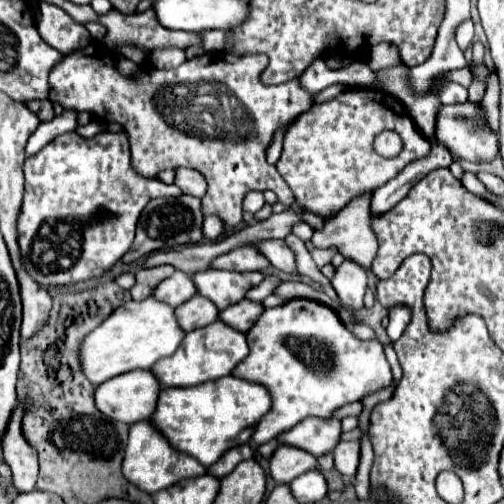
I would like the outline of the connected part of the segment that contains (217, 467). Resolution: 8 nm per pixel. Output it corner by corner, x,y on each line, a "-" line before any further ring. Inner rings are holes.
245,443
245,445
239,445
239,447
233,447
233,449
225,451
225,453
219,457
219,461
213,463
213,465
207,469
207,473
209,473
209,475
215,475
217,479
221,479
221,477
225,477
227,473
231,473
237,463
241,463
241,461
245,461
245,459
251,459
251,457
253,457
253,449
251,449
247,443

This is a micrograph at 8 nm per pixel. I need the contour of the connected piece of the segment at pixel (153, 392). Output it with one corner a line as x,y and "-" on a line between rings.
131,371
99,385
95,389
95,407
109,419
133,425
151,417
157,395
159,383
151,371

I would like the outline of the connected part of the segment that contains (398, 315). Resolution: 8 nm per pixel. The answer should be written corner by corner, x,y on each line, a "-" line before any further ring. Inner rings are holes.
393,305
389,307
389,325
387,325
387,335
391,341
397,341
405,327
409,325
411,321
411,311
407,305

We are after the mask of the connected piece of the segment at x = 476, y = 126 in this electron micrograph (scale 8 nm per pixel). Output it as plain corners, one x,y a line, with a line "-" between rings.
447,105
441,107
437,113
437,129
435,129
435,137
449,147
449,151
459,157
459,159
467,159
467,161
475,161
475,163
485,163
485,161
493,161
499,153
499,137
495,131
491,131
487,127
485,117
481,115
481,111
471,109
467,113
467,109
463,109
463,105

